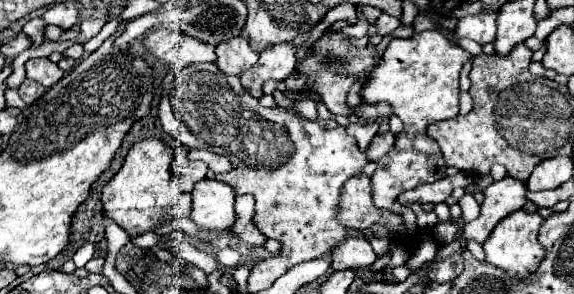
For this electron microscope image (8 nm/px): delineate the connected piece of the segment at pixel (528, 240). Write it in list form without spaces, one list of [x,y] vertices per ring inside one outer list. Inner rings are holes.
[[[515,210],[507,218],[503,218],[491,232],[489,240],[483,242],[485,250],[485,260],[493,266],[503,268],[509,276],[521,276],[525,278],[527,274],[535,272],[539,262],[543,260],[543,246],[537,242],[537,232],[543,224],[543,218],[537,212],[525,212],[525,210]]]

